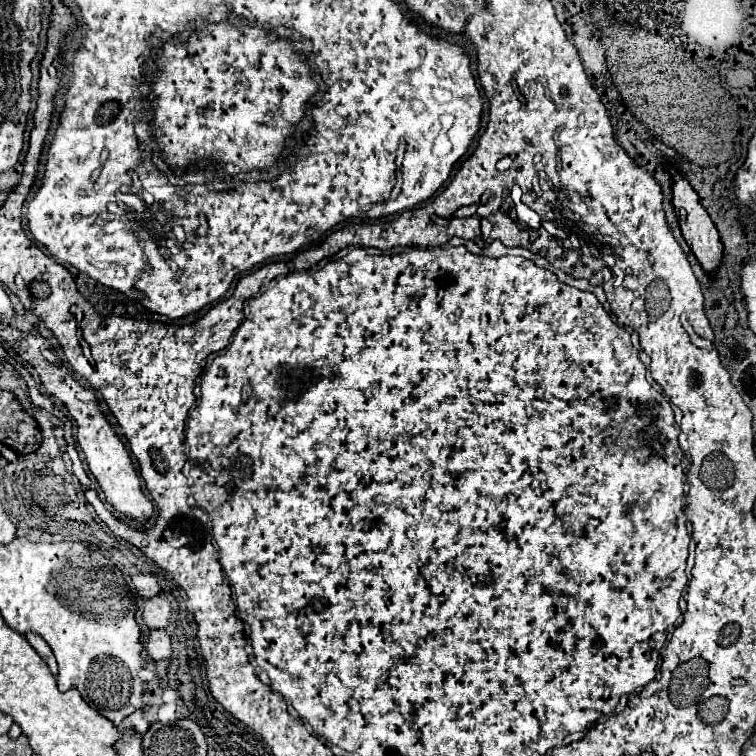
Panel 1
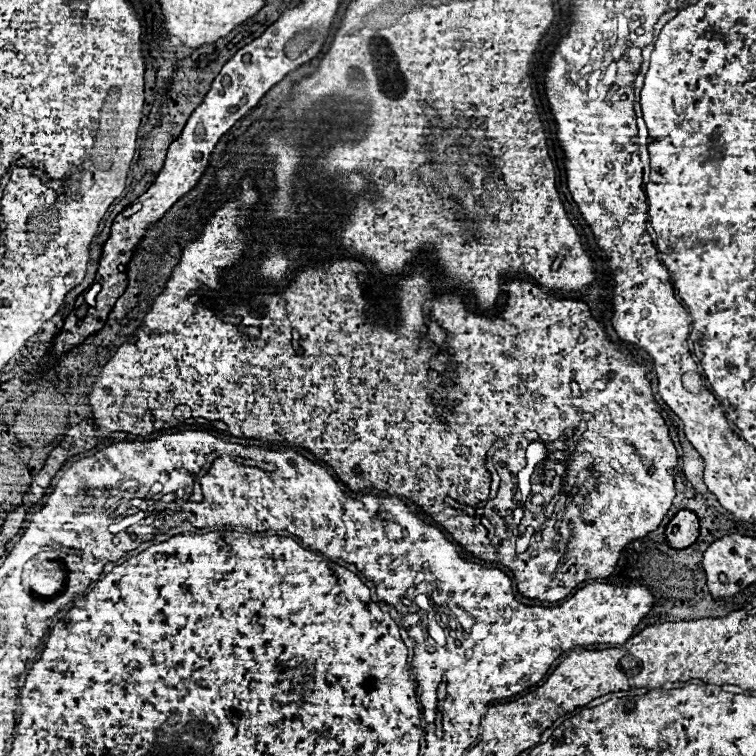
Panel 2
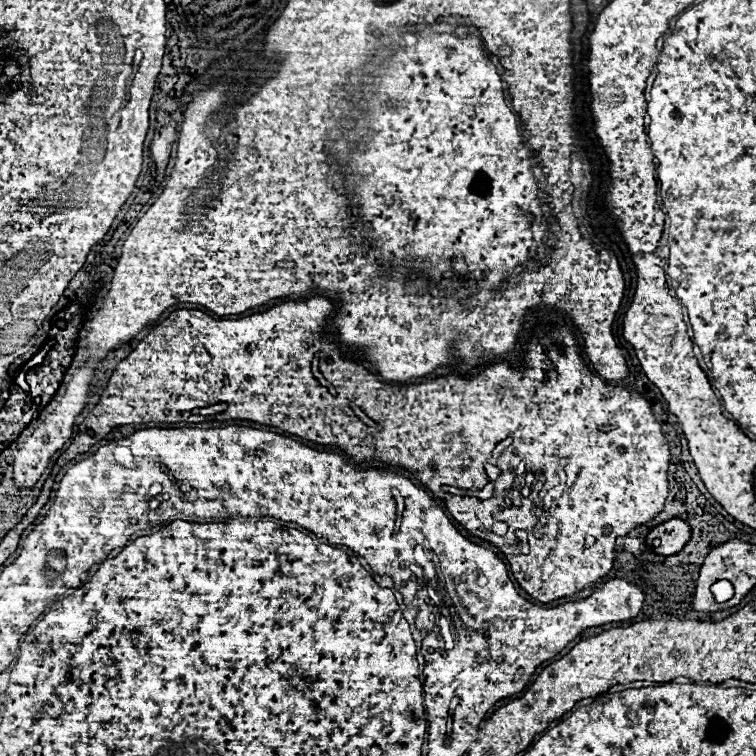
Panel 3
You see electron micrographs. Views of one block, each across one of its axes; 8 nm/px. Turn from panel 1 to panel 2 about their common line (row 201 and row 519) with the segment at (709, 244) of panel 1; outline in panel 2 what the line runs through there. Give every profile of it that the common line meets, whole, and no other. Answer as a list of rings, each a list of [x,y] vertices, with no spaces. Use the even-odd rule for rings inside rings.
[[[680,510],[672,520],[670,524],[666,526],[666,540],[672,548],[688,548],[696,542],[700,534],[700,524],[698,524],[698,516],[690,510]]]

